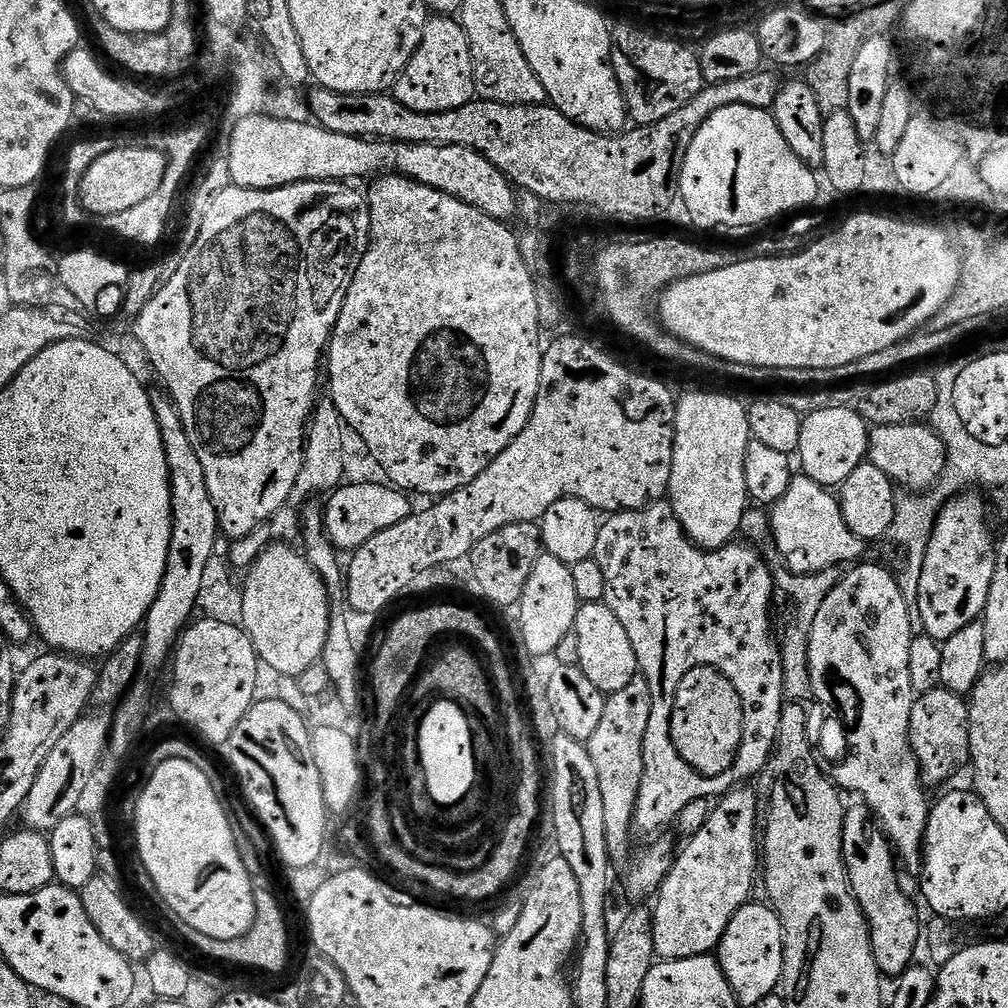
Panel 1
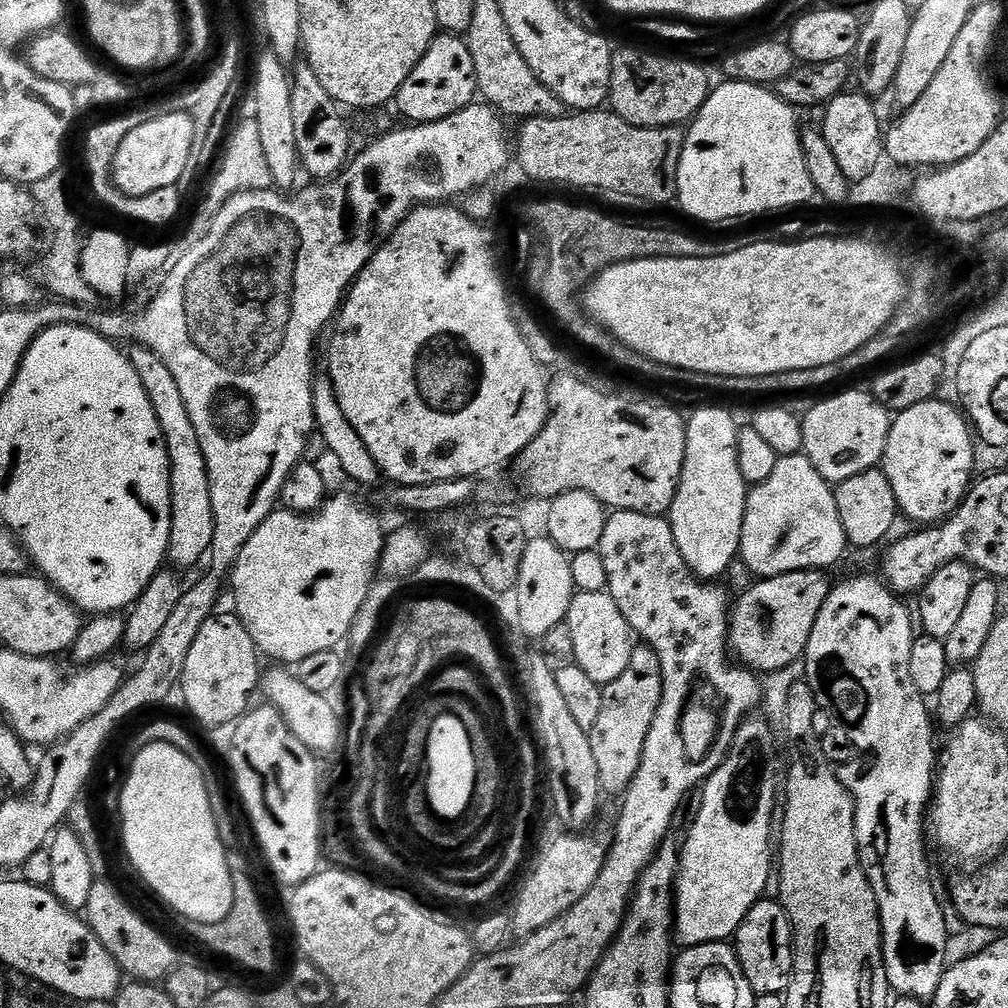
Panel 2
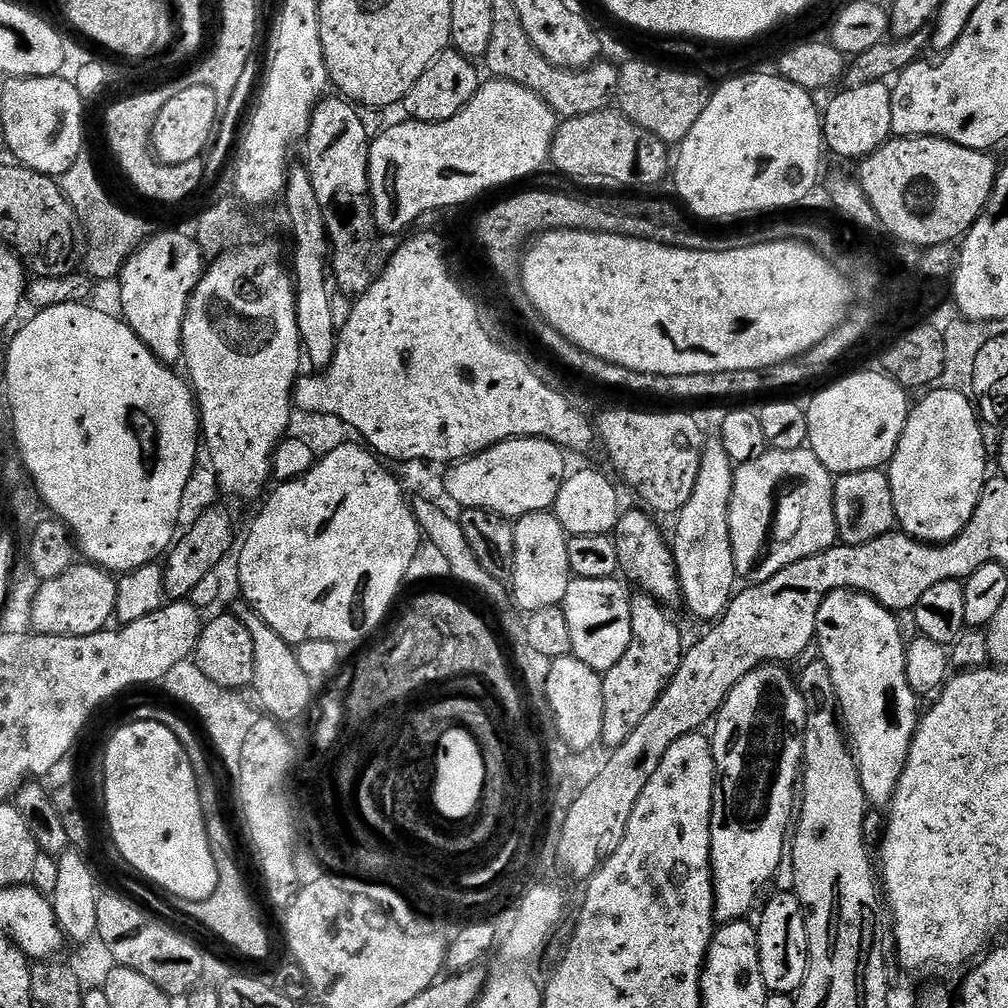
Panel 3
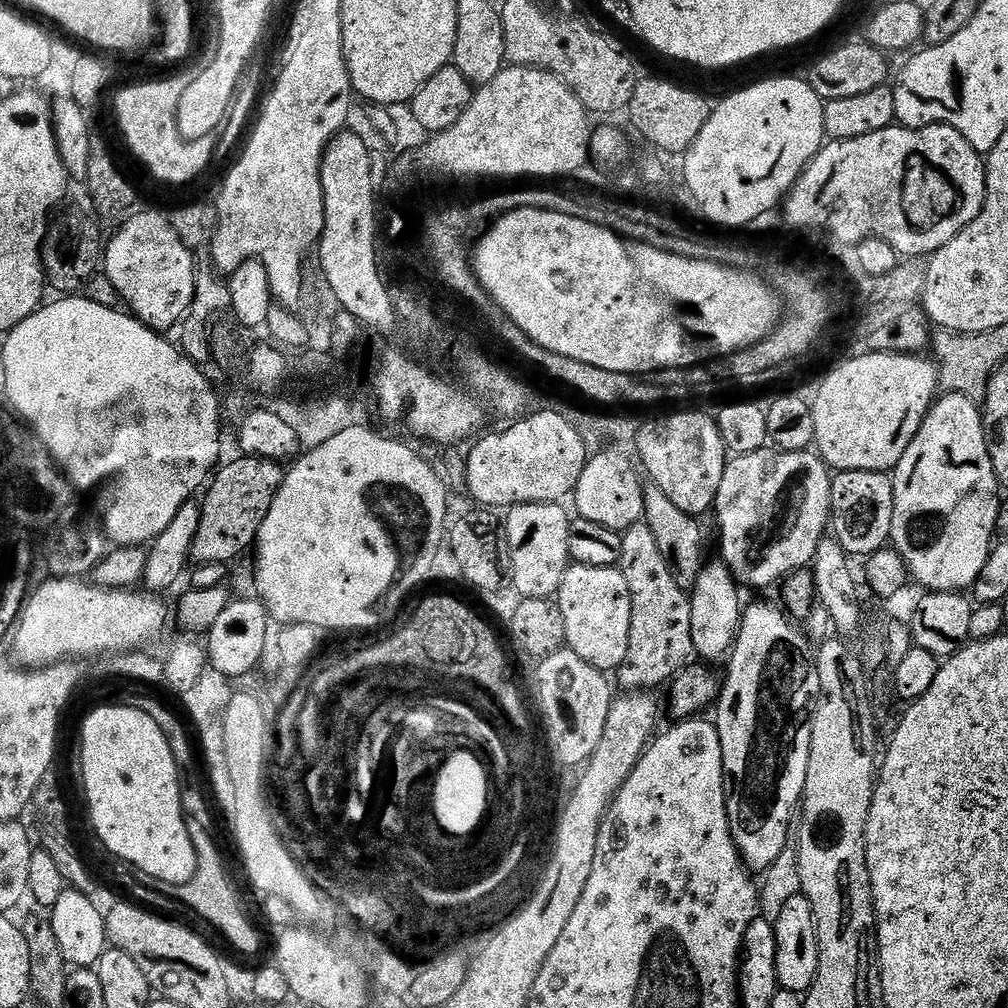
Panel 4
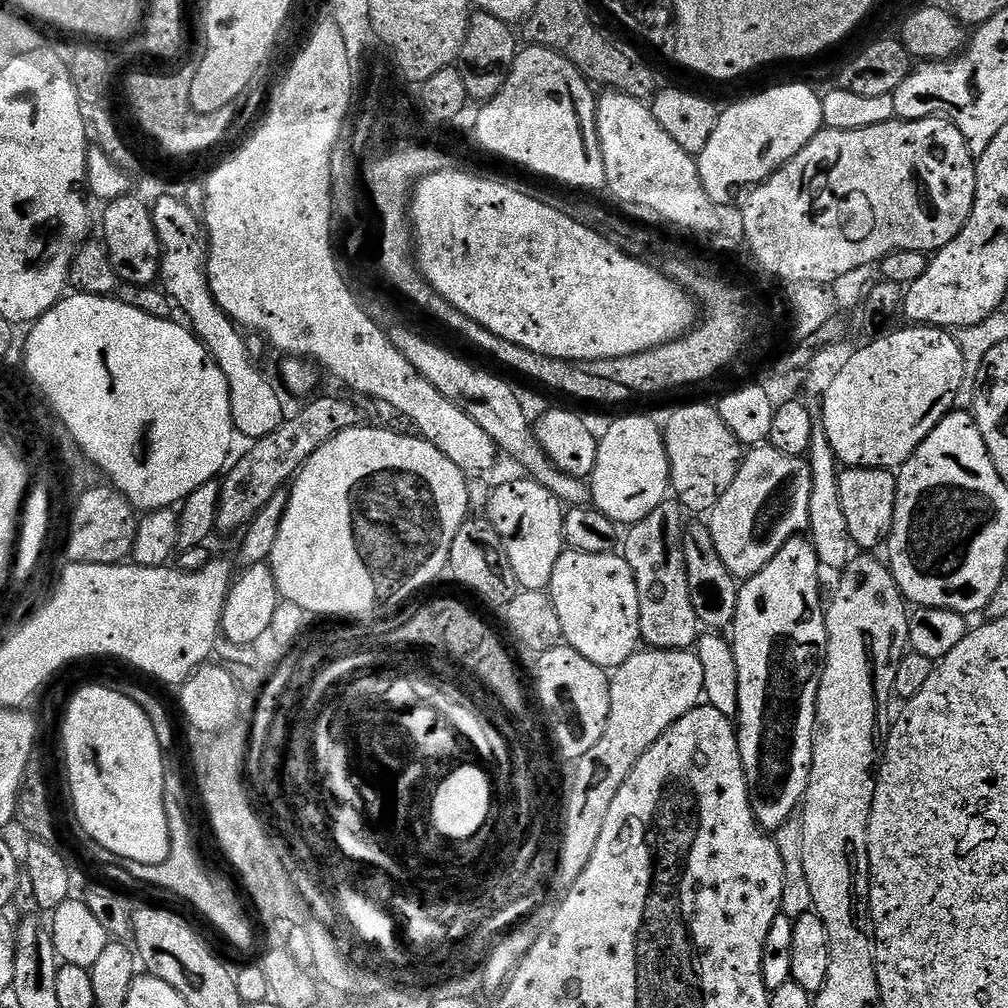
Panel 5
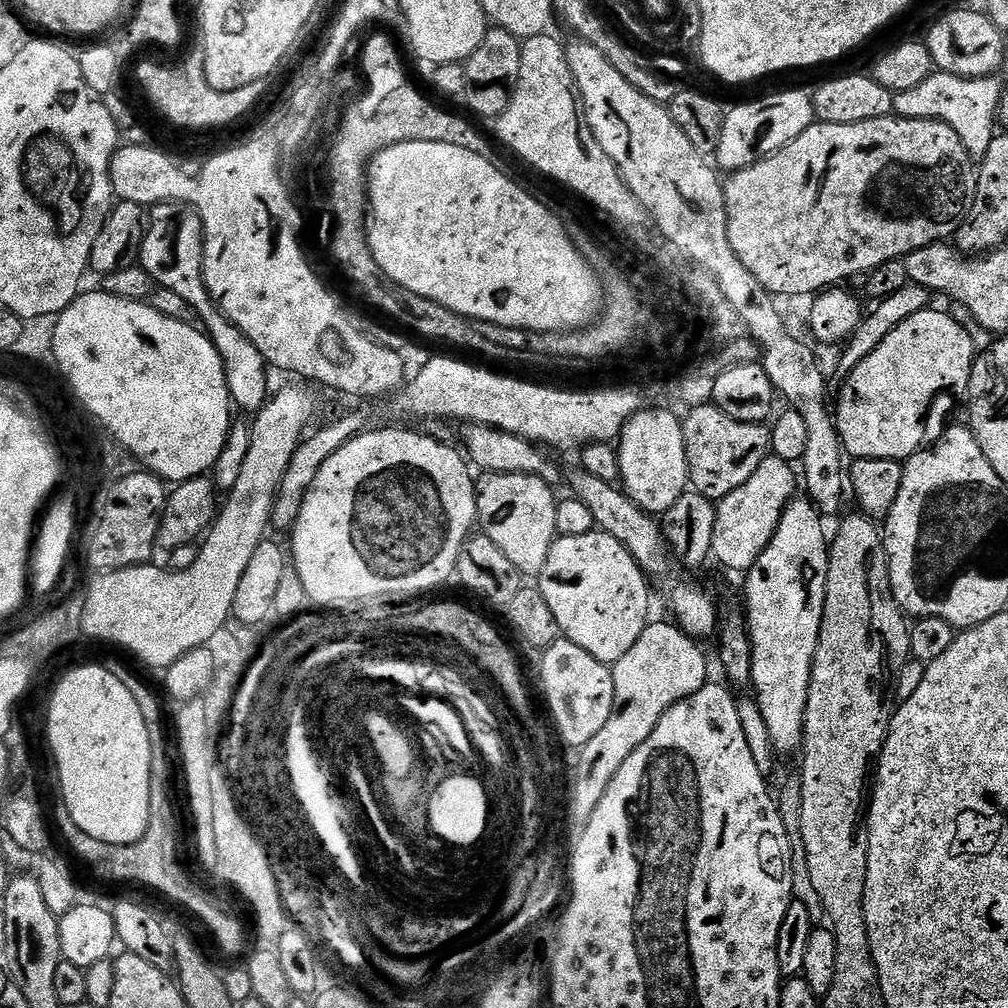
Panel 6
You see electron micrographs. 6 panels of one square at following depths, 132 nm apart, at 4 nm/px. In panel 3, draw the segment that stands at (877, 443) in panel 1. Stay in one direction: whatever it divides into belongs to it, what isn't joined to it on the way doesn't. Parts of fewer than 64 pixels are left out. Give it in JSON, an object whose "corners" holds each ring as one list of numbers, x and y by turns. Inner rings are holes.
{"corners":[[936,386,921,396,924,397,917,404,915,401,911,405,902,438,898,438,898,446,886,465,886,471,899,531,913,536,916,540,923,540,926,544,945,544,962,534,978,506,980,495,983,494,985,483,990,476,990,453,983,445,980,429,982,420,978,415,977,405,965,393]]}

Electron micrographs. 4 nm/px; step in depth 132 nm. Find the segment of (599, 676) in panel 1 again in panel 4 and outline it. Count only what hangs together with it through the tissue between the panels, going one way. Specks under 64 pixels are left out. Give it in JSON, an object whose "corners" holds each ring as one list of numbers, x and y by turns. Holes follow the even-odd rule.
{"corners":[[572,564,562,578,558,593,558,603,562,618,566,621,566,645,572,649,582,662,590,662,598,671,605,674,615,673,626,658,626,646,630,646,630,590,626,578,622,578,619,567,582,566]]}

